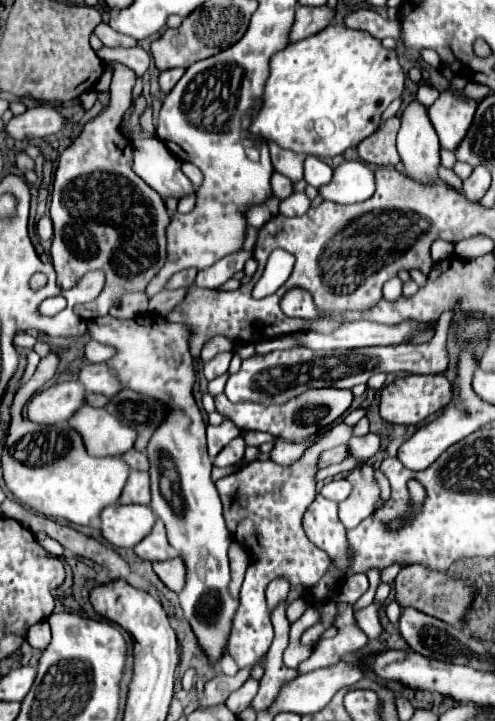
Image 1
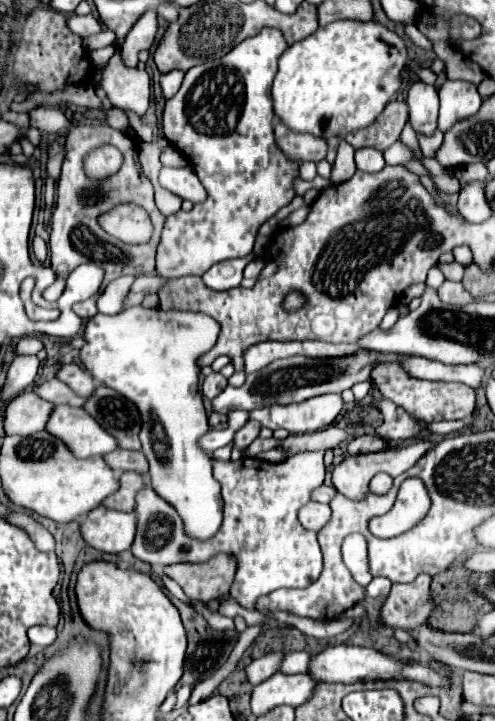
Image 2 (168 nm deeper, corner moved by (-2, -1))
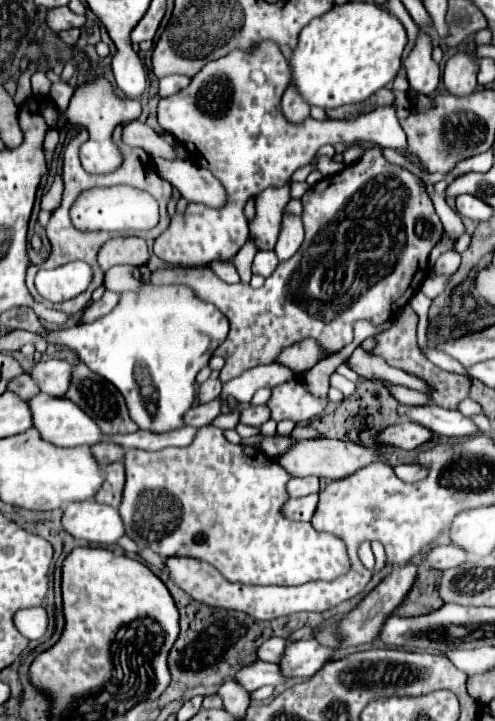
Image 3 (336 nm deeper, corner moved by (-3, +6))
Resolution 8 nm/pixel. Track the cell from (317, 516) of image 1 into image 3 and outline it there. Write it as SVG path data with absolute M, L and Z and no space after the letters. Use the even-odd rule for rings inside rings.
M317 495L289 499L281 507L281 513L283 513L283 517L293 519L293 521L311 521L311 517L313 517L313 513L317 509L317 501L319 501Z

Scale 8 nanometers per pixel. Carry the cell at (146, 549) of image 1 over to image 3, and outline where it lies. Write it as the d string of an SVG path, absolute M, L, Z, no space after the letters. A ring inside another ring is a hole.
M207 425L201 427L193 439L191 445L187 447L165 447L161 451L149 453L149 451L139 451L139 449L129 449L123 455L123 465L125 465L125 487L123 487L123 501L119 505L119 515L123 519L125 525L125 533L139 545L139 547L149 547L155 553L159 553L161 557L195 557L201 561L211 563L213 567L217 567L229 581L239 581L239 583L251 583L251 585L303 585L307 581L313 579L323 579L323 581L333 581L341 575L345 575L351 567L349 555L347 555L347 547L345 541L339 539L333 533L319 533L313 529L311 523L295 523L295 521L287 521L279 509L283 507L283 501L287 499L285 493L285 485L291 479L287 471L281 469L281 465L273 459L267 457L261 449L257 447L249 447L249 445L233 445L225 439L223 431Z

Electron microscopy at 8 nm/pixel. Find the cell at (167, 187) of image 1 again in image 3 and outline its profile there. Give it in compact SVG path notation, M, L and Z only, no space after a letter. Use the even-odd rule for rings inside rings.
M155 159L155 169L159 177L169 181L187 203L203 203L207 207L223 207L227 203L227 193L217 177L209 169L193 165L187 161L165 161Z

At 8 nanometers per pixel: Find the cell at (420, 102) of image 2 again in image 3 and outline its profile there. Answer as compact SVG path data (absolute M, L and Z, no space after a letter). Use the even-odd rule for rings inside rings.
M419 31L413 49L403 61L411 89L417 89L423 95L433 95L439 85L439 77L441 77L439 65L433 61L431 51L433 51L431 37Z

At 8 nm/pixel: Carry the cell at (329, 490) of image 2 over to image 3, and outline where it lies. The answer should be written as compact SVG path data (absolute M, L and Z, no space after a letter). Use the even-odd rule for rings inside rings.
M315 476L292 478L287 483L287 495L289 497L303 497L303 495L319 493L318 491L318 477Z

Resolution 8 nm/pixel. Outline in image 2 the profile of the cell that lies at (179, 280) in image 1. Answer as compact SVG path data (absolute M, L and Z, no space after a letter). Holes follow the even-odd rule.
M148 274L148 276L138 276L132 290L130 290L130 296L126 300L126 308L130 306L136 306L144 300L144 296L148 294L158 294L158 290L162 288L162 284L166 284L168 280L166 278L160 278L158 274Z

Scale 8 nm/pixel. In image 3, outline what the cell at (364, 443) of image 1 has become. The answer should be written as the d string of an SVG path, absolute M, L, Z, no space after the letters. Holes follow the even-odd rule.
M427 405L427 407L399 407L399 415L411 421L419 421L423 427L431 429L437 435L443 437L475 437L479 435L479 427L459 411L443 409L437 405Z

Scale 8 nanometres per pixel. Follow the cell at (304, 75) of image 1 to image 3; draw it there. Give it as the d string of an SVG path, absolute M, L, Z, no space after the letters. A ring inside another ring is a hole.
M347 1L335 5L301 31L299 45L291 57L291 77L309 105L327 109L359 103L393 81L401 67L405 45L407 33L395 15L375 3Z

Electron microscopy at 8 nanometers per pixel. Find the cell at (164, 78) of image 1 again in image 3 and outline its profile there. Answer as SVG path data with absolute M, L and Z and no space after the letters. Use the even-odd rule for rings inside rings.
M171 75L171 77L163 77L159 81L159 95L161 97L169 97L169 95L175 95L179 91L183 91L187 85L191 83L189 77L183 77L183 75Z

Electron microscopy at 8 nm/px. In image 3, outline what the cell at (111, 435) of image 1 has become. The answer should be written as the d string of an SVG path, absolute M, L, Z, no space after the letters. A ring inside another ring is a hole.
M39 393L31 399L27 399L29 411L31 411L31 419L33 419L33 427L39 431L41 439L59 445L59 447L75 447L75 445L95 445L101 439L101 429L95 425L95 421L91 421L91 417L87 417L87 413L83 413L71 399L67 397L51 397L45 393Z

